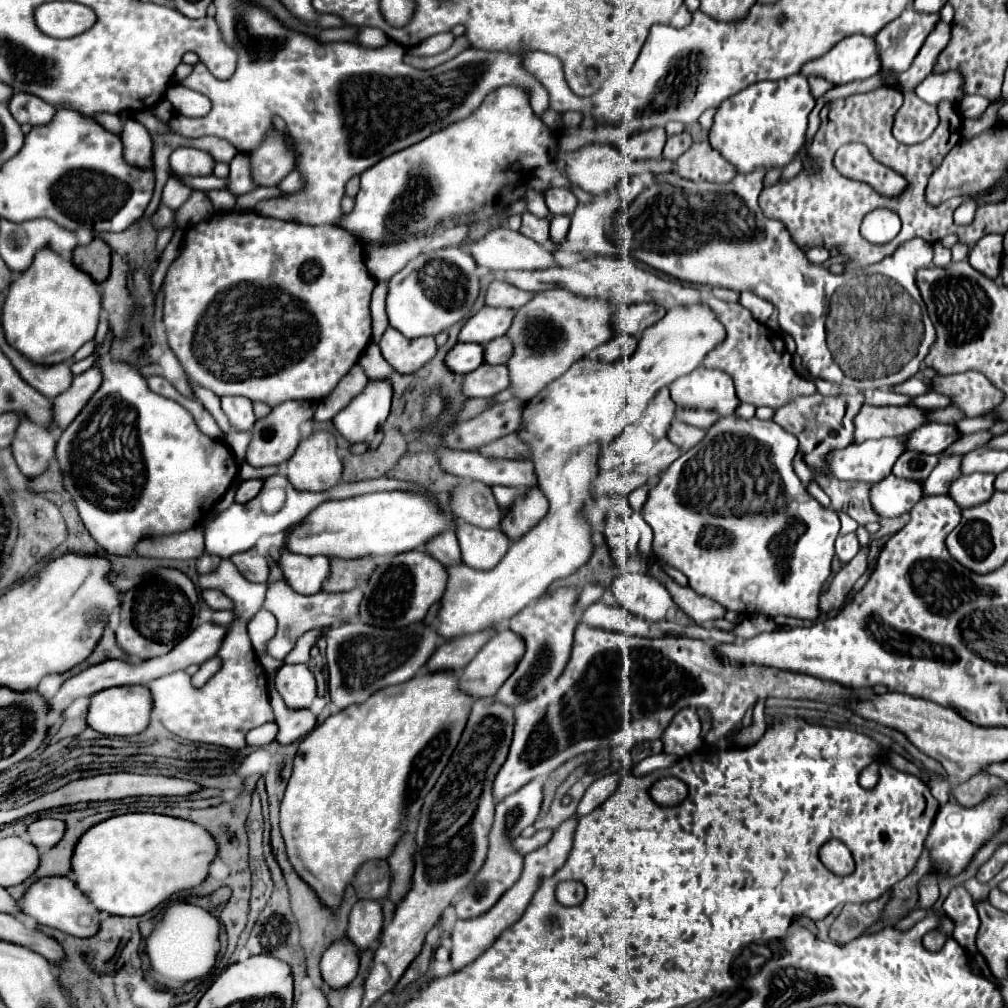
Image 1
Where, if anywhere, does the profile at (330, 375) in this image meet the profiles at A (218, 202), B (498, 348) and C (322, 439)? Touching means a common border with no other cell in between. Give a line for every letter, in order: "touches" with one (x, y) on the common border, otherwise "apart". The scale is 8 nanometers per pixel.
A: touches (224, 212)
B: apart
C: apart

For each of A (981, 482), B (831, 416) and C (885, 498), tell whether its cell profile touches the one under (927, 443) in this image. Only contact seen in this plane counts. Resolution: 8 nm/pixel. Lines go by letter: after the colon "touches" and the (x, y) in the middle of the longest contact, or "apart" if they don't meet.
A: apart
B: apart
C: apart

